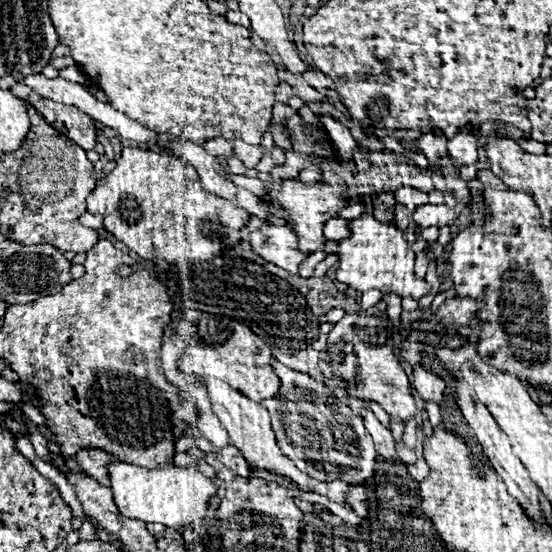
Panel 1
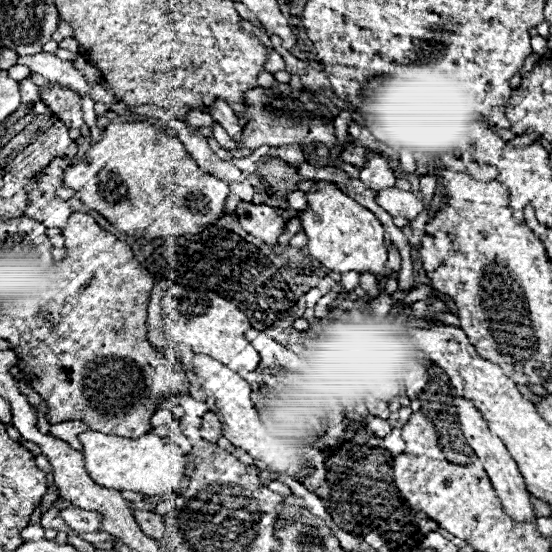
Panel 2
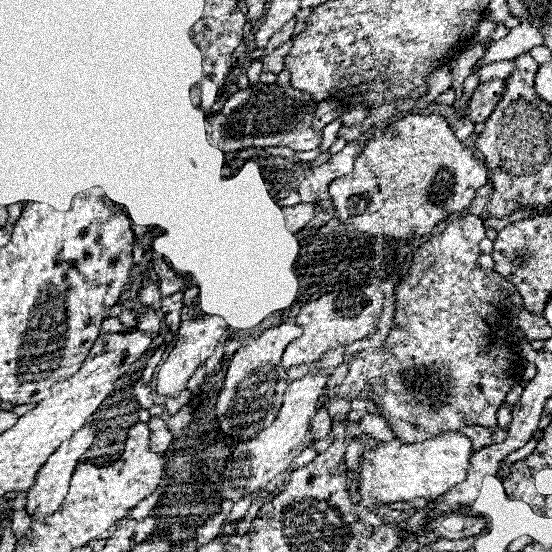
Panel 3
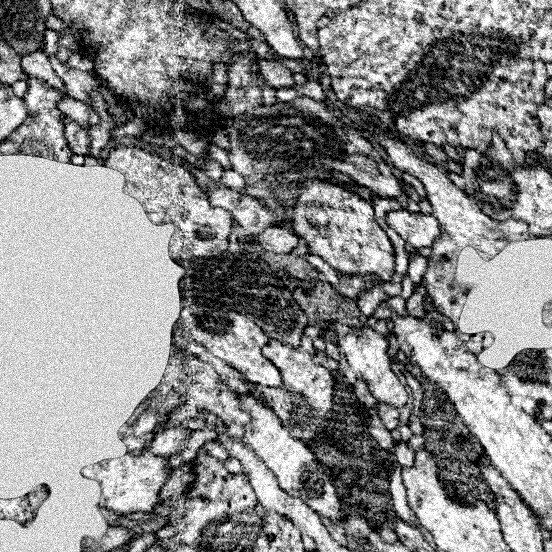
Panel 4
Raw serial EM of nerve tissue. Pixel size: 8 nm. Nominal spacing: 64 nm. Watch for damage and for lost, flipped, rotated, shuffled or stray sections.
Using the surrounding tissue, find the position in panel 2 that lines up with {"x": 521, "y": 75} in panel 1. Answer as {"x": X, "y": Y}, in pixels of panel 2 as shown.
{"x": 505, "y": 68}

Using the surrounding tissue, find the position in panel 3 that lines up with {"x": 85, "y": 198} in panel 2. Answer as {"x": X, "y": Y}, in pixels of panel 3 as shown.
{"x": 462, "y": 201}

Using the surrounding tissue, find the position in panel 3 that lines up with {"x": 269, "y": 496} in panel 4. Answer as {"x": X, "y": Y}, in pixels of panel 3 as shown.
{"x": 277, "y": 488}

